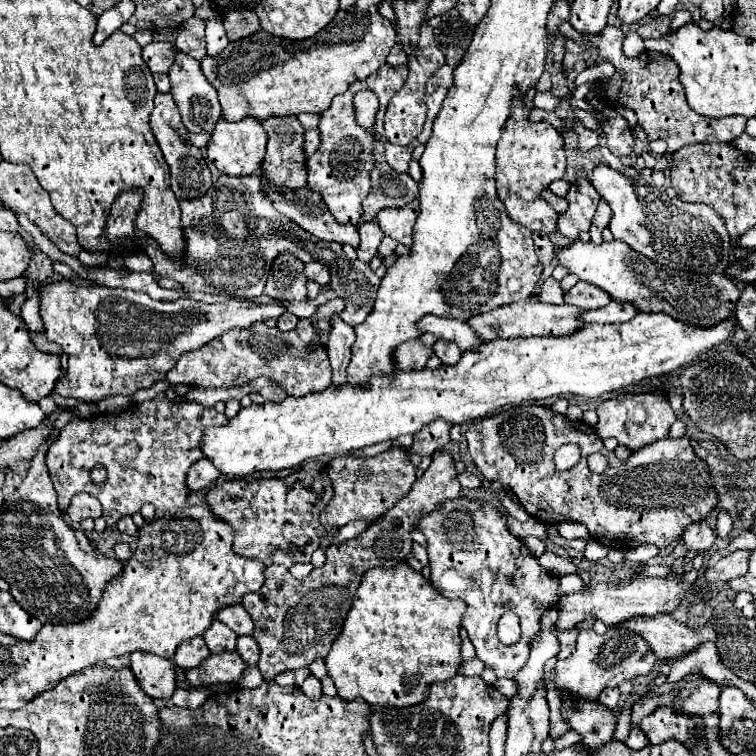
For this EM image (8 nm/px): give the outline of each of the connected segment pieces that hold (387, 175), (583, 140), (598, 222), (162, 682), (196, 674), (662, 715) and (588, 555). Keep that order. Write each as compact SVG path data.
M381 162L371 172L371 192L363 200L363 214L357 226L377 216L379 210L409 204L417 196L419 184L409 174L399 174L387 162Z
M575 126L575 134L577 134L577 140L579 140L579 152L583 152L583 154L599 144L599 134L595 130Z
M601 200L599 202L599 208L597 208L597 214L595 214L595 220L591 224L591 230L589 230L591 240L595 244L601 244L603 242L601 240L601 232L603 232L603 228L607 228L609 220L611 220L611 208L609 208L609 204L605 200Z
M147 652L131 654L131 670L137 676L141 688L159 700L169 700L175 692L173 662Z
M223 652L211 654L203 664L193 670L185 670L185 678L193 688L203 688L207 684L221 684L221 682L235 682L241 678L245 664L237 652Z
M667 706L655 708L655 712L645 716L637 726L645 732L651 746L677 740L691 750L703 740L701 726L691 716L685 716L683 712Z
M596 540L590 541L584 551L584 557L588 560L598 561L607 557L609 547L597 542Z

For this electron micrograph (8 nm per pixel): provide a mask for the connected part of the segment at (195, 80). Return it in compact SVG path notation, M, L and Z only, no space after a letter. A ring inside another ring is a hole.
M177 52L177 64L169 70L169 80L171 80L171 96L181 112L181 122L189 132L213 132L213 126L217 118L221 118L221 106L217 100L215 88L207 82L207 78L201 72L201 66L195 58Z

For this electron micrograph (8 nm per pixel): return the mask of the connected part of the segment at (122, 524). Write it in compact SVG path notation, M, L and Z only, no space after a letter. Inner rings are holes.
M129 516L121 518L121 520L117 522L117 528L119 528L119 532L127 532L127 534L133 534L133 538L135 538L135 540L139 540L139 528L133 524L133 520L131 520Z

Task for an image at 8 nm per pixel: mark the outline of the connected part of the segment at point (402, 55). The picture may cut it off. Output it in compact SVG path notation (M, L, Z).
M395 45L387 56L386 63L397 67L400 64L407 64L407 60L407 54L404 52L403 47L401 48L399 45Z

